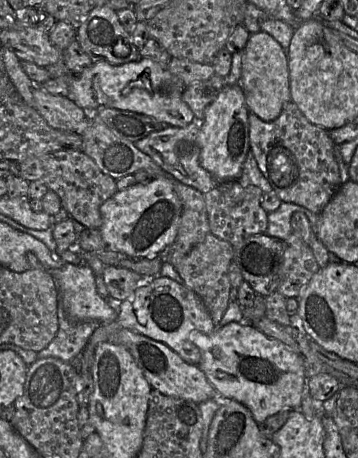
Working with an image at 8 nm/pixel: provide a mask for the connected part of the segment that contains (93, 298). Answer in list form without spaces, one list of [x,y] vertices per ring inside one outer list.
[[[63,263],[60,268],[47,271],[57,283],[59,301],[70,318],[100,324],[116,321],[118,312],[99,295],[95,274],[88,265]]]

